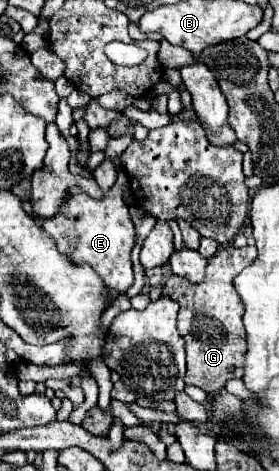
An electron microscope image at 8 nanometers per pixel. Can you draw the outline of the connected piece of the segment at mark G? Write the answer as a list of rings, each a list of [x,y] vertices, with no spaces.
[[[256,246],[244,248],[222,248],[216,252],[214,258],[208,260],[206,266],[206,280],[200,284],[190,284],[184,278],[170,276],[162,288],[162,294],[174,298],[180,304],[178,312],[178,332],[186,340],[186,384],[198,386],[204,392],[220,390],[228,380],[242,378],[244,368],[244,304],[234,288],[234,276],[238,276],[248,264],[256,260]]]

